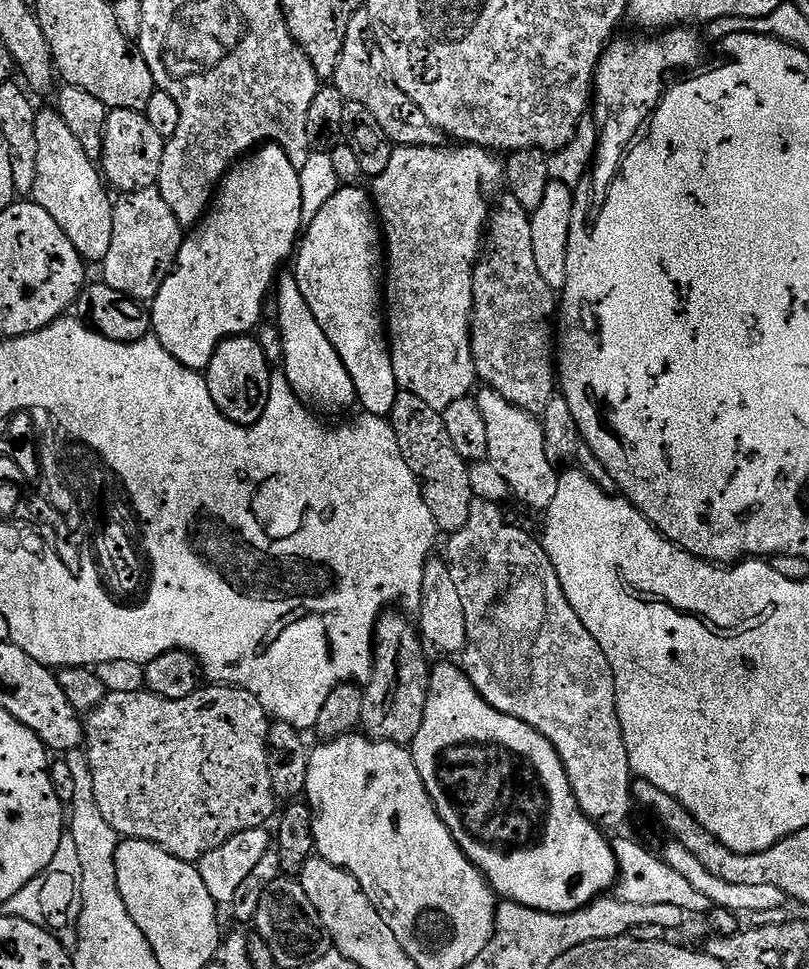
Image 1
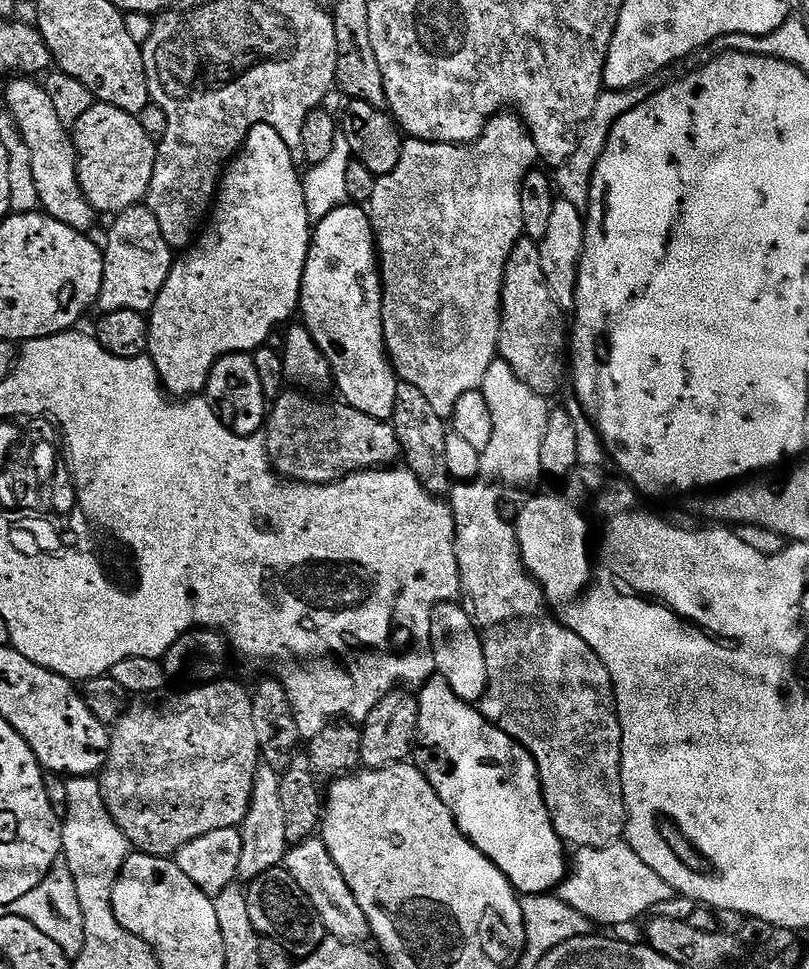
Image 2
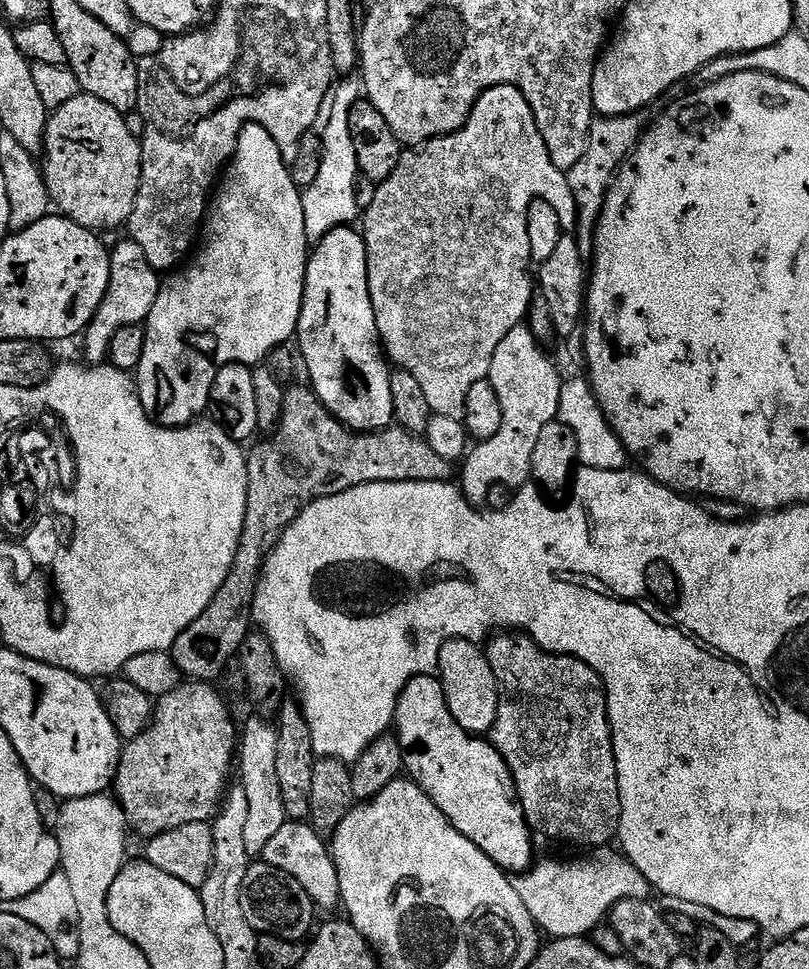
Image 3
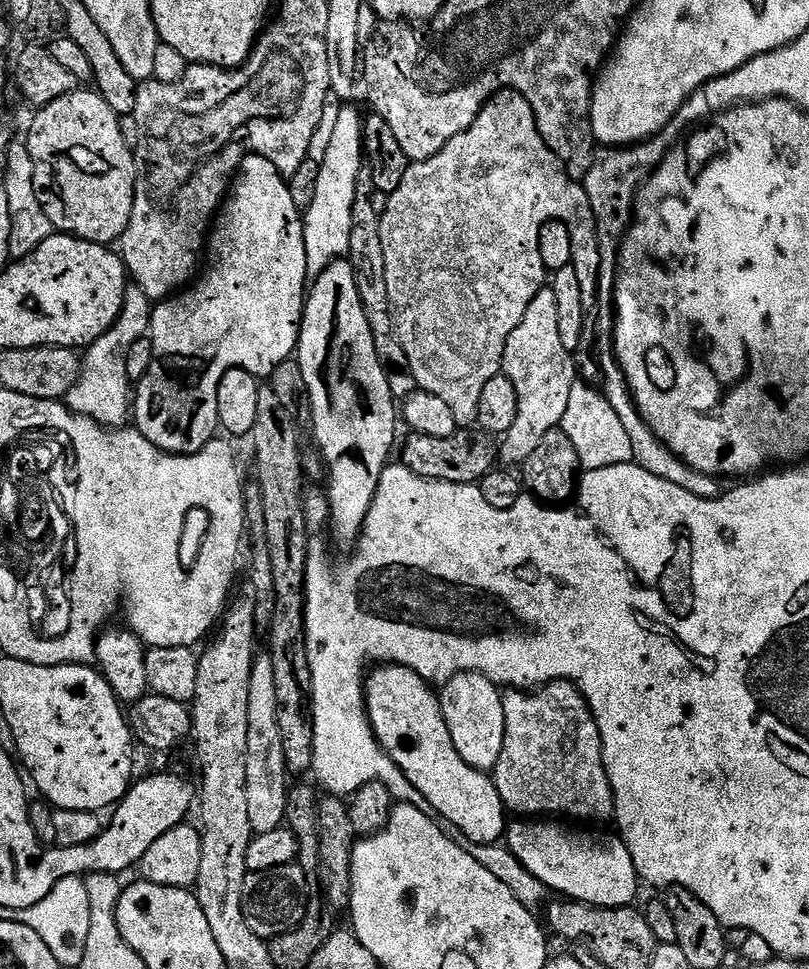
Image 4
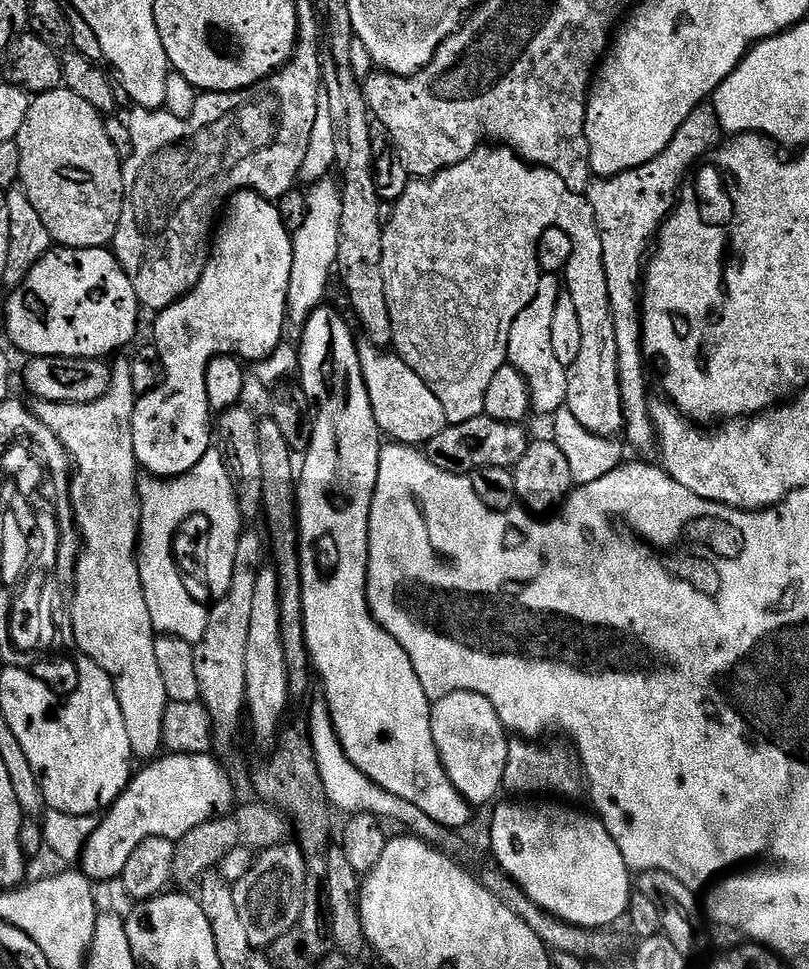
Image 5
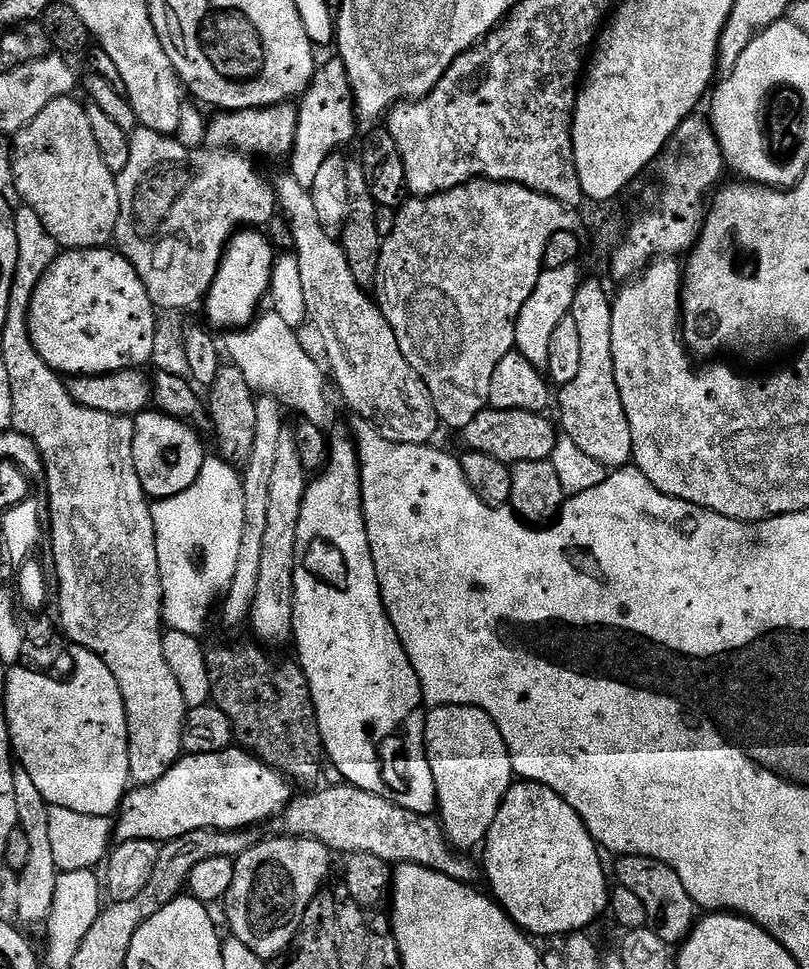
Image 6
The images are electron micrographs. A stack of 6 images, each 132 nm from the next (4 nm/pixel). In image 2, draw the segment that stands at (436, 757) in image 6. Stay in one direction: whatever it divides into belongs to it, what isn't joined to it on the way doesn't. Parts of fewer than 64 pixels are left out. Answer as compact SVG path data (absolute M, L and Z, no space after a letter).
M449 602L433 610L430 638L438 675L450 682L450 690L454 690L458 698L479 702L488 685L486 654L482 650L480 631L474 626L470 614L466 614L463 603Z

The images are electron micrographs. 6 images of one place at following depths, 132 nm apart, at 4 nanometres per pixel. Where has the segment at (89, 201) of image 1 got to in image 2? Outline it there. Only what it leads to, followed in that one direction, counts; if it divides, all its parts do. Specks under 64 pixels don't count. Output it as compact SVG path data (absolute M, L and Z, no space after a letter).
M12 78L7 84L4 100L8 104L5 105L16 119L26 146L30 146L30 170L34 170L34 186L38 190L40 208L58 222L66 222L66 226L79 232L88 232L91 224L98 219L98 213L90 206L88 195L80 184L76 145L69 129L58 118L54 102L50 102L50 94L46 94L43 83L32 78Z

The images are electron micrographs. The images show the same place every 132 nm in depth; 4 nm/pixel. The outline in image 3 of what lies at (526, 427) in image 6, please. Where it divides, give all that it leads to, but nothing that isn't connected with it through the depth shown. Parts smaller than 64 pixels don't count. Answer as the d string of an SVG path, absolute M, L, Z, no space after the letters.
M292 386L285 391L284 394L284 410L281 414L280 423L271 433L269 444L264 444L256 453L248 456L248 506L246 508L246 518L244 519L244 530L240 535L240 545L236 551L236 558L232 563L230 574L226 578L226 582L222 582L222 586L218 590L218 594L214 594L214 598L210 602L210 606L206 606L206 610L202 610L202 614L190 626L186 626L186 630L182 632L174 642L174 646L170 650L172 657L175 658L175 664L178 666L183 677L192 679L196 682L214 682L220 677L224 670L229 666L230 662L235 661L240 655L240 647L242 642L246 642L249 632L254 628L254 609L256 606L256 592L260 588L260 578L264 571L264 561L268 559L268 555L276 549L276 544L283 538L284 529L289 528L294 521L300 517L302 510L306 506L313 504L321 496L333 496L334 494L342 494L346 490L350 490L354 486L362 486L363 484L373 484L374 482L448 482L453 479L452 468L453 461L442 458L434 449L429 446L427 439L421 438L417 433L408 432L405 428L399 426L389 426L380 429L379 432L365 432L363 434L354 432L350 428L344 427L339 420L333 416L325 404L317 398L311 387Z

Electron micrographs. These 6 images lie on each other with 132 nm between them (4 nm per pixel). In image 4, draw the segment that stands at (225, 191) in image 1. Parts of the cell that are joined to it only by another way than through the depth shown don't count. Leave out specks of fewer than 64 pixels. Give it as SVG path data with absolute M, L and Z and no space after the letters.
M248 156L240 163L234 183L214 217L206 252L209 272L204 277L201 275L187 290L153 307L150 339L154 358L150 370L134 388L136 431L174 456L192 456L217 435L220 422L216 401L218 382L222 382L231 368L241 368L257 378L268 378L281 362L297 351L306 289L310 284L310 262L306 258L301 209L294 206L288 181L272 162L261 156Z

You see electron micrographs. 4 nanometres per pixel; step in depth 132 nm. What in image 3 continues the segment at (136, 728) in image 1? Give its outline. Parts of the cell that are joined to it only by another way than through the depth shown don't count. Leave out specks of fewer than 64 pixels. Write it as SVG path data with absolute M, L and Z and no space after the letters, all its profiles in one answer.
M184 682L180 687L173 690L170 694L159 697L158 703L155 705L152 716L152 723L148 725L148 729L144 731L138 738L127 741L123 745L120 754L120 766L116 770L116 778L114 781L114 796L120 801L120 807L124 810L124 817L127 818L129 825L144 835L144 838L151 838L169 832L175 828L182 826L190 826L190 822L208 822L215 817L220 811L221 804L226 799L226 793L229 791L228 775L233 775L234 761L238 756L238 724L232 721L232 716L228 713L228 704L215 692L213 685L208 682Z

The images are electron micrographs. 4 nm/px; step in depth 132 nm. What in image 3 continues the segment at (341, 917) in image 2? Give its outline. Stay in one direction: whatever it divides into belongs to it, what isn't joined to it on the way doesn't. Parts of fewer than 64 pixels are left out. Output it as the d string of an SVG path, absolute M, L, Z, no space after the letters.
M285 822L282 830L274 834L270 842L266 842L262 853L263 863L274 866L278 870L286 870L290 878L298 878L302 882L302 890L310 894L317 909L340 908L342 904L340 879L336 869L336 857L329 841L320 836L308 822Z

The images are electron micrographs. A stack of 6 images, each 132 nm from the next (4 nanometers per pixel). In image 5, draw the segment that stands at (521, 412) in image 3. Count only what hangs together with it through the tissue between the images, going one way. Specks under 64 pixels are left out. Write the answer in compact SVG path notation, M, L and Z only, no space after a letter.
M556 274L541 275L530 306L526 306L526 310L522 310L518 318L514 318L514 326L510 326L508 343L508 363L513 364L518 374L526 378L532 399L532 412L541 412L547 418L565 407L568 398L568 369L562 366L562 362L558 362L554 355L554 345L550 342L550 329L554 326L554 306L558 306L562 291L560 279Z

